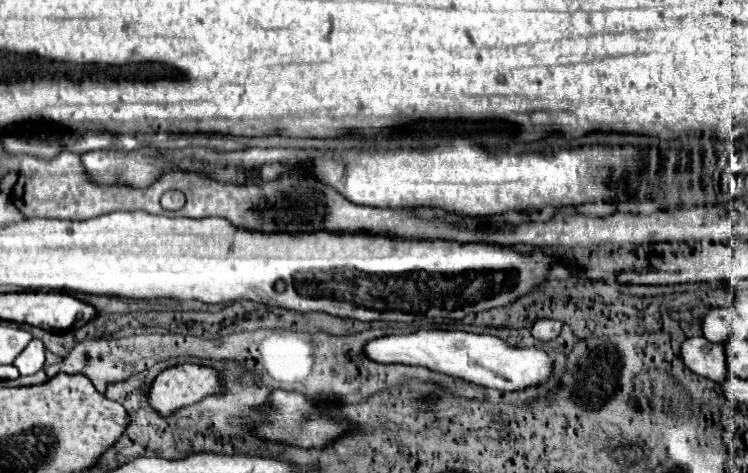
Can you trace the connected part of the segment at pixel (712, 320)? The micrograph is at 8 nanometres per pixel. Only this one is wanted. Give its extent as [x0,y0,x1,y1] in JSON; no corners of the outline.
[703,308,731,344]

